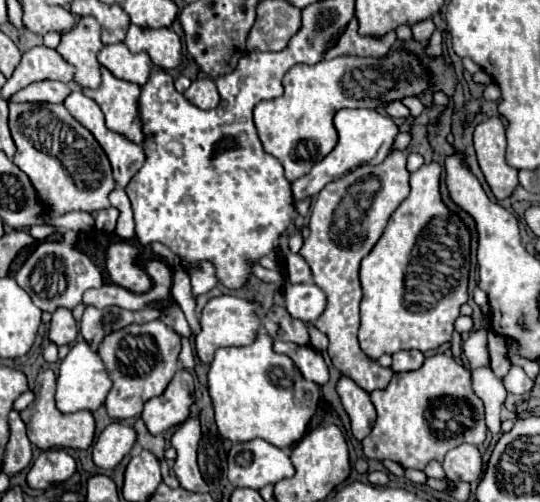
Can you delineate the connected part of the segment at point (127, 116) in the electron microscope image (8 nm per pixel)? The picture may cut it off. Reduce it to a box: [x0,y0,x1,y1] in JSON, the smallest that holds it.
[83,68,145,144]

